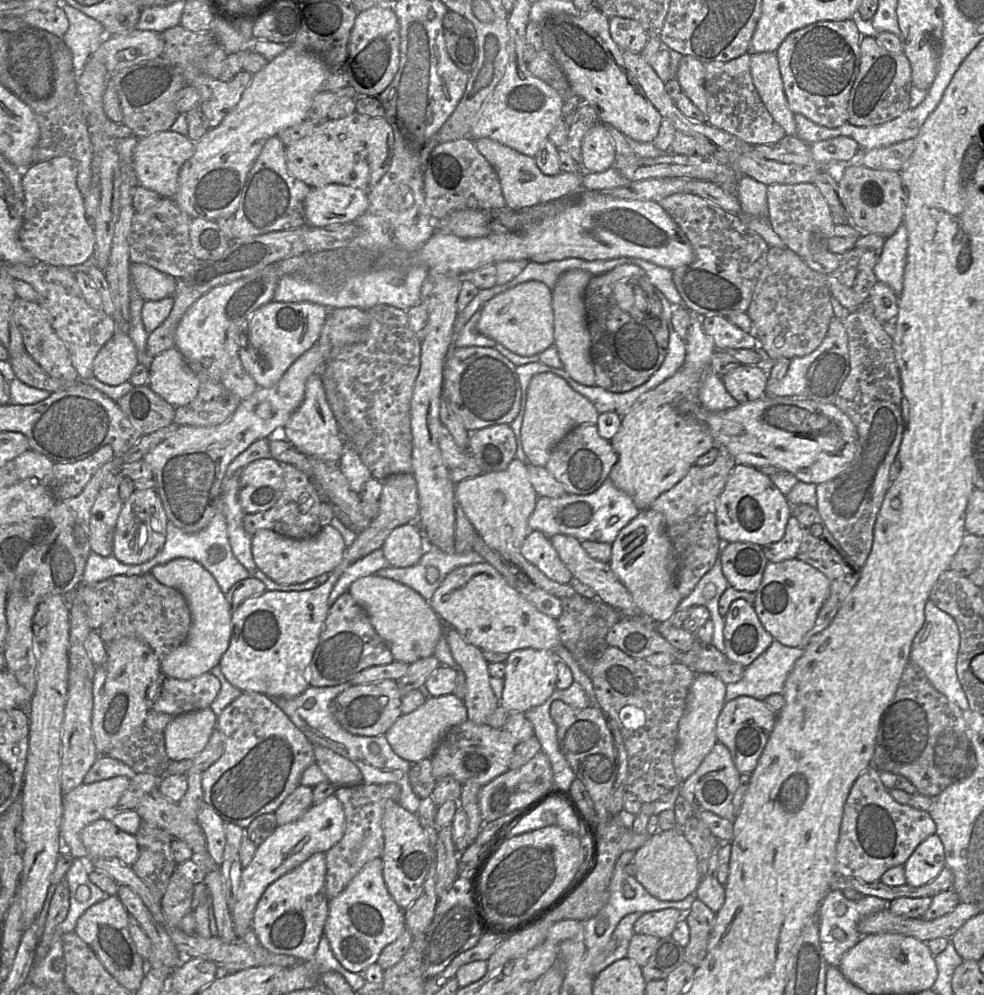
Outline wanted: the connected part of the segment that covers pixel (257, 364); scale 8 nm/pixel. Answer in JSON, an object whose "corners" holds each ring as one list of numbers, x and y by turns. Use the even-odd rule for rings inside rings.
{"corners":[[272,301,252,314,247,327,247,339,239,350,239,359,244,371,258,388,269,388,276,384,289,366,317,343,328,313,327,308,310,302]]}

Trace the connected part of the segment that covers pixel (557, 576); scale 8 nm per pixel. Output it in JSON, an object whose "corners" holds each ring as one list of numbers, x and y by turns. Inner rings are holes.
{"corners":[[530,530,520,548,520,553,549,579,570,585,574,581,572,573,560,559,550,539,542,532]]}

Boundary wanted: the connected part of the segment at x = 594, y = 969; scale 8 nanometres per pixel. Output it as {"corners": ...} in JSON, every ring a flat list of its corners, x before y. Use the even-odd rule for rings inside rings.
{"corners":[[633,912,619,921,608,944,592,961,590,974,594,978,613,962,627,957,629,943,634,934,633,926,641,914,643,913]]}

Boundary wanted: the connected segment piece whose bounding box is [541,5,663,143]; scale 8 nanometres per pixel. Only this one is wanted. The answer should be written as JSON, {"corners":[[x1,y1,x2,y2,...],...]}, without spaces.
{"corners":[[592,5,581,16,549,12,541,30,544,47,563,70,572,91,596,109,600,121,639,142,655,139,663,118,625,66,622,50,611,38,609,18,600,9]]}

